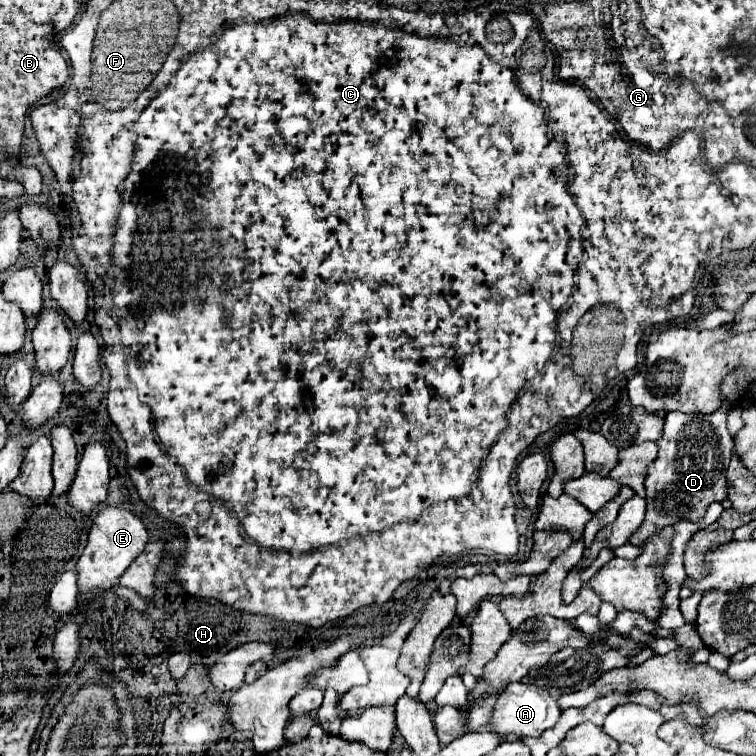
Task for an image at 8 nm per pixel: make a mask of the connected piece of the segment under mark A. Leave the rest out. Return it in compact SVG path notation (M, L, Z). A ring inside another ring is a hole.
M509 683L505 691L497 697L493 717L489 721L489 731L505 735L517 735L517 737L539 737L545 729L553 727L561 717L561 709L557 701L541 687L527 685L527 683Z

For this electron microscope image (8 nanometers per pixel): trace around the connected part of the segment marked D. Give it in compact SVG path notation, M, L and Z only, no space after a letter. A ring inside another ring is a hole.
M723 403L723 407L713 415L683 415L677 411L665 415L663 433L657 441L659 455L655 463L647 467L647 513L641 527L635 531L635 535L631 535L631 545L641 545L643 541L647 541L647 537L667 525L677 523L679 519L695 523L705 515L707 507L713 501L727 499L725 471L733 451L733 437L727 429L729 409L731 405Z

